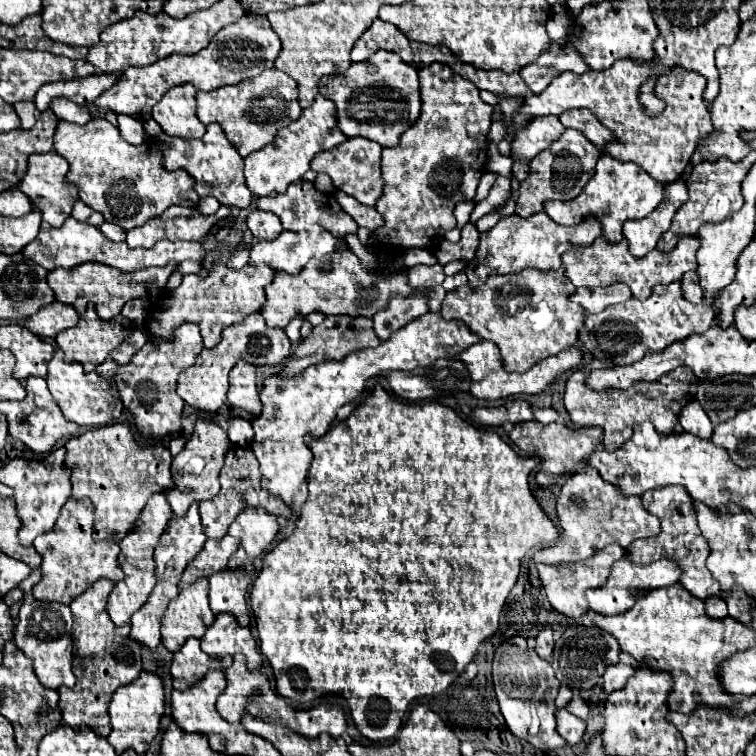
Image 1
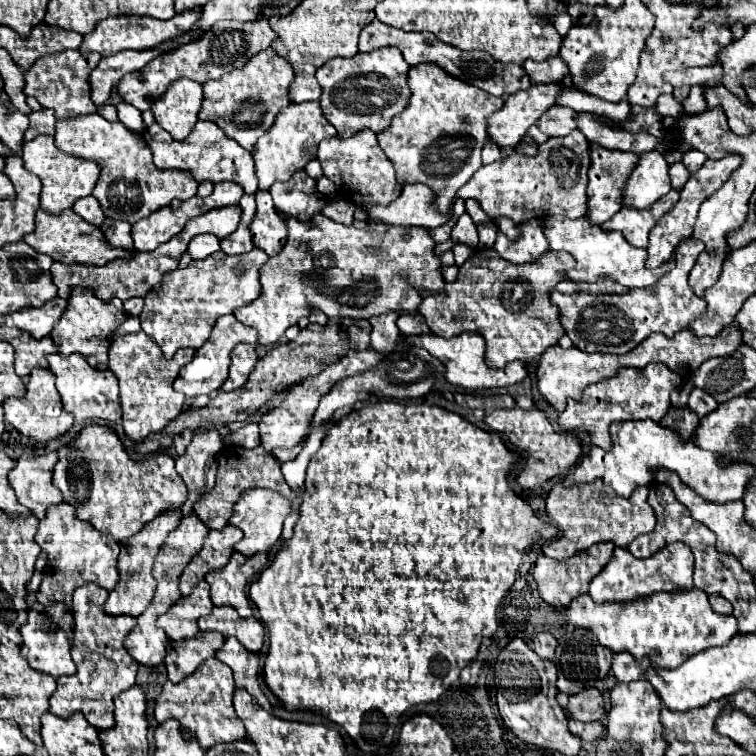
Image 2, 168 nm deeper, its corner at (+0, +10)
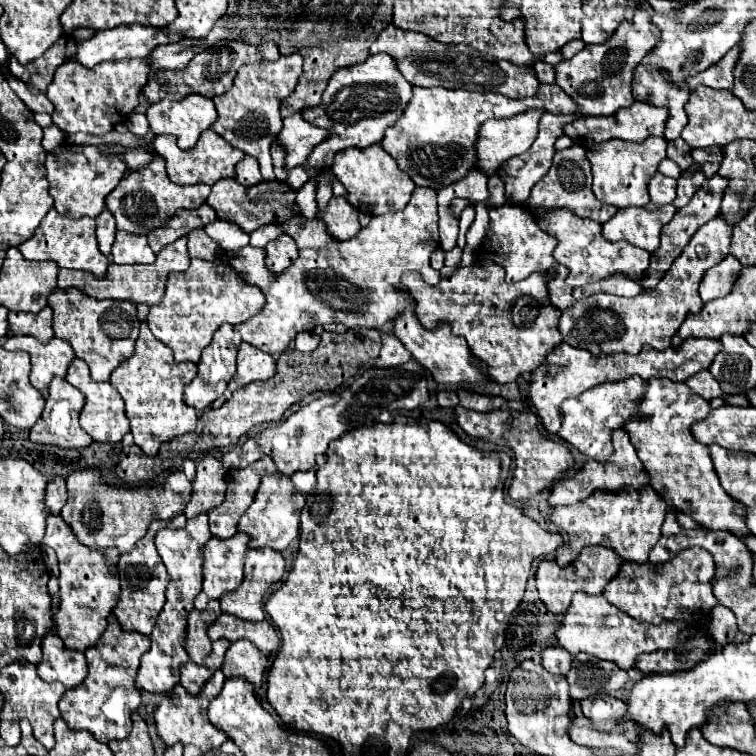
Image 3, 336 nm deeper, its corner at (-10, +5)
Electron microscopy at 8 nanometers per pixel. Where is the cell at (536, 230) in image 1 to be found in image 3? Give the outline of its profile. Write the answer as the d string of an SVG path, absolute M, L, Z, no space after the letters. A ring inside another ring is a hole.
M652 137L644 143L624 143L620 139L610 139L604 143L594 143L586 147L586 157L592 163L592 175L594 175L594 195L602 203L614 205L618 209L636 205L648 205L648 179L656 173L660 161L666 157L666 145L668 141L664 137Z

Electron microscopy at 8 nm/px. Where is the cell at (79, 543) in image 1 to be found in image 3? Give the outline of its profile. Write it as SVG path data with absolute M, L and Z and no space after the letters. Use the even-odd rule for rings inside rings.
M48 515L46 523L48 527L42 545L52 547L60 561L60 605L54 613L56 633L68 649L86 651L100 639L106 629L106 617L112 613L112 607L116 607L116 599L120 599L120 577L110 573L112 565L116 565L120 557L120 551L92 551L84 547L60 515Z

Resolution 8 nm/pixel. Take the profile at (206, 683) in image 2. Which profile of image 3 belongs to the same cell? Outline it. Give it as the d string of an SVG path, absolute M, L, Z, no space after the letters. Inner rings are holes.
M216 671L208 680L208 685L216 683L216 691L214 689L204 689L200 695L189 694L180 684L176 685L168 697L160 703L158 711L156 711L156 727L158 727L158 735L162 737L162 741L170 747L174 743L184 743L188 747L194 747L198 751L210 751L220 747L220 743L224 743L228 737L212 727L210 719L208 719L208 703L218 696L223 688L225 675L222 671Z

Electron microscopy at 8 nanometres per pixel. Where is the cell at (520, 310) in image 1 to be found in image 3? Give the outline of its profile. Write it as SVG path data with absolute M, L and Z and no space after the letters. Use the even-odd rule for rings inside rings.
M478 259L470 267L462 267L450 277L442 279L436 287L426 285L420 273L404 273L402 285L416 299L416 317L422 327L436 327L436 323L448 323L454 335L466 337L474 357L488 365L488 375L496 383L512 383L518 375L530 373L548 353L562 343L558 331L560 309L548 299L548 279L552 271L532 273L528 279L510 285L506 283L504 267L490 263L490 259Z

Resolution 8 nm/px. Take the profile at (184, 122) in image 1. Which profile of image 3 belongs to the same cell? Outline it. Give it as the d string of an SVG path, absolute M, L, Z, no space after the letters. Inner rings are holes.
M186 95L178 101L162 99L150 105L146 117L156 135L176 135L178 147L190 149L196 145L200 133L218 119L218 113L212 99L204 99L204 95Z

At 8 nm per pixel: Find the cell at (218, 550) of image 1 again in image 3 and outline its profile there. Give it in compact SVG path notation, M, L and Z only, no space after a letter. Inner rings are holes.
M236 533L230 539L212 537L204 545L204 593L210 599L234 591L242 583L242 567L248 551L248 535Z

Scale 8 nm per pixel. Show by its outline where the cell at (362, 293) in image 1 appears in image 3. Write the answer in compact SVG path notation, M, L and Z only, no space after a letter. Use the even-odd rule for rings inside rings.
M416 187L406 209L394 215L376 215L370 225L360 229L352 239L338 241L328 235L322 219L292 217L282 223L298 245L298 259L280 275L272 275L266 267L266 251L258 247L242 247L228 253L228 263L244 277L258 285L266 295L266 305L258 315L238 325L242 339L264 353L280 355L300 331L312 331L316 325L342 323L352 327L382 327L394 321L400 311L416 307L406 291L398 291L396 283L404 271L418 271L424 279L440 281L440 273L430 267L430 255L438 243L438 207L436 189Z

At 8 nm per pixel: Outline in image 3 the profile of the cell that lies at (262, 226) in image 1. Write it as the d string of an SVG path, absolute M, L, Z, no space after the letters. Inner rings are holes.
M282 233L280 239L266 245L266 265L274 273L284 271L288 265L292 265L296 261L296 257L298 257L296 243L286 233Z

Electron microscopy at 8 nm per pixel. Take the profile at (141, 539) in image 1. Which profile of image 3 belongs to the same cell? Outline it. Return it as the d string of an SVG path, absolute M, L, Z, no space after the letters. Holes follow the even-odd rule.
M178 515L174 519L170 519L168 523L150 523L148 527L148 533L144 535L144 539L140 539L140 543L136 543L136 547L124 555L120 555L120 561L118 561L118 573L120 573L120 585L122 585L122 597L120 597L120 603L114 607L114 615L118 619L118 623L122 625L124 631L138 631L138 633L144 633L144 635L150 635L156 619L158 619L158 613L162 611L164 607L164 601L166 601L166 585L168 585L168 573L162 565L162 559L156 551L156 545L154 545L154 537L156 537L156 531L164 529L164 527L172 527L172 529L180 529L186 525L186 517L184 515Z

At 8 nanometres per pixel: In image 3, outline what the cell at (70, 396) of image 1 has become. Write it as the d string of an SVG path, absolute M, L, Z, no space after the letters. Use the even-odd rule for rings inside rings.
M72 359L70 367L68 367L68 375L66 381L72 383L76 389L80 389L86 397L86 403L80 411L80 425L82 429L94 439L94 441L108 441L108 443L118 443L122 441L122 437L130 431L128 425L128 417L124 413L124 401L120 397L120 393L112 387L112 383L96 383L94 379L90 379L88 375L88 365L80 359Z

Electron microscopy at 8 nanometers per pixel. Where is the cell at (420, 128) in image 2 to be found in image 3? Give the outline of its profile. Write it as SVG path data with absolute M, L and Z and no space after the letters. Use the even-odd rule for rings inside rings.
M540 85L538 93L530 99L504 99L496 93L470 93L462 89L444 87L412 87L414 95L404 109L404 115L386 129L382 147L396 159L398 167L406 171L412 181L420 187L446 187L468 175L476 167L476 139L484 121L504 119L518 115L532 107L542 107L556 115L572 115L576 111L576 101L570 99L558 85Z

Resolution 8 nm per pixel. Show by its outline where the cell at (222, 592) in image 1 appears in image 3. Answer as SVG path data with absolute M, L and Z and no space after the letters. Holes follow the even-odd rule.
M266 549L264 553L248 553L246 557L246 567L244 567L244 581L240 583L240 587L228 595L224 595L224 599L220 599L220 605L222 605L222 611L224 613L230 613L230 615L236 615L240 619L246 619L246 621L262 621L266 617L266 609L264 609L264 603L268 599L268 595L272 593L272 585L284 581L284 557L280 553L274 553L270 549Z

